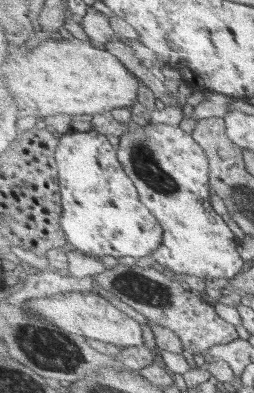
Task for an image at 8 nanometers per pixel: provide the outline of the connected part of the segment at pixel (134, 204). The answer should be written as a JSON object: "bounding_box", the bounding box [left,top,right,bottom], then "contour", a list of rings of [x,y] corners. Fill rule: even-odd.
{"bounding_box":[54,130,163,260],"contour":[[[92,130],[64,134],[61,144],[54,150],[54,158],[61,178],[64,207],[62,228],[67,234],[68,242],[75,250],[94,258],[111,256],[118,259],[128,256],[137,260],[145,256],[153,256],[163,242],[163,226],[154,216],[153,211],[141,201],[133,178],[130,178],[125,171],[121,159],[118,158],[117,149],[112,146],[112,142],[105,134]]]}

